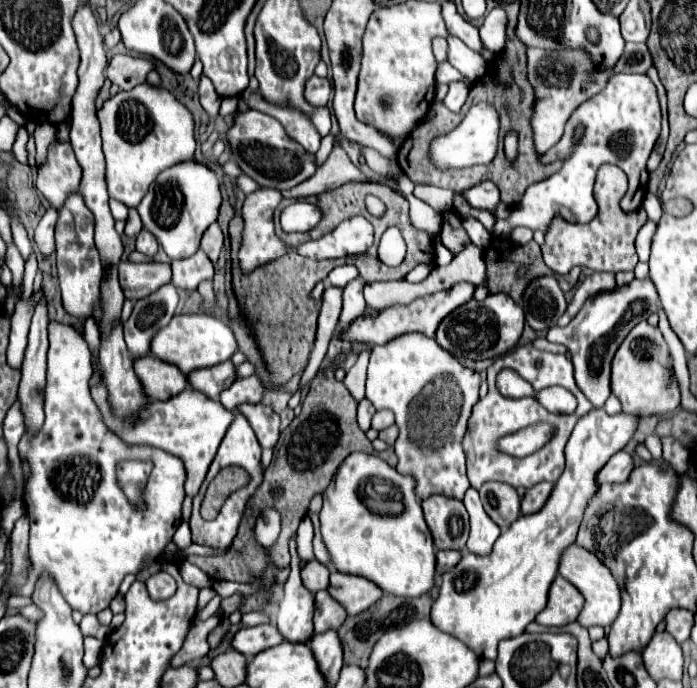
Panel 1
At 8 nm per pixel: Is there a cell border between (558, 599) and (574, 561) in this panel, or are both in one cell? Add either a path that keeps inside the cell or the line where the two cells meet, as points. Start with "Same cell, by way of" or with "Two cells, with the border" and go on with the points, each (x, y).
Two cells, with the border (558, 575), (571, 582), (584, 598), (583, 608), (578, 613), (577, 621)

